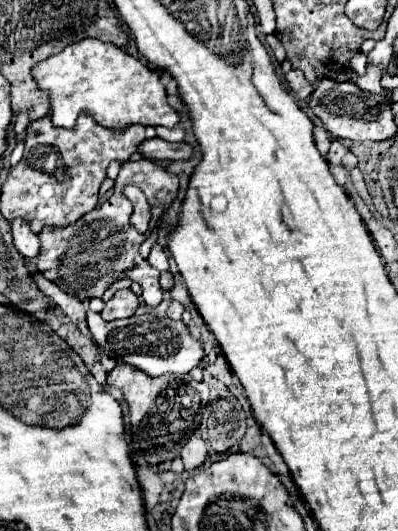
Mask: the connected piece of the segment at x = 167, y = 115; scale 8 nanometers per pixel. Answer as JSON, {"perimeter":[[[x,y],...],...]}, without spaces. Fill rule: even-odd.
{"perimeter":[[[83,38],[35,64],[31,74],[39,90],[49,98],[51,124],[61,128],[73,128],[83,112],[105,128],[123,128],[129,124],[173,128],[179,122],[177,112],[165,100],[167,94],[159,82],[159,74],[115,44]]]}

